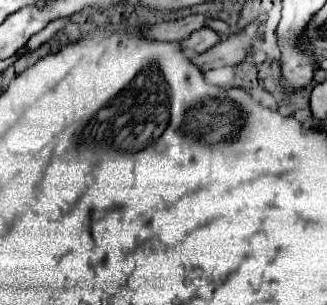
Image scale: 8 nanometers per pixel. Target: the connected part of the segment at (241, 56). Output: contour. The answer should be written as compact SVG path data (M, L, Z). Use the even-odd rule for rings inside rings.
M251 23L243 33L219 41L217 45L213 45L201 55L193 55L191 63L197 65L201 71L223 67L223 65L237 65L247 59L247 51L255 41L259 41L259 23Z

